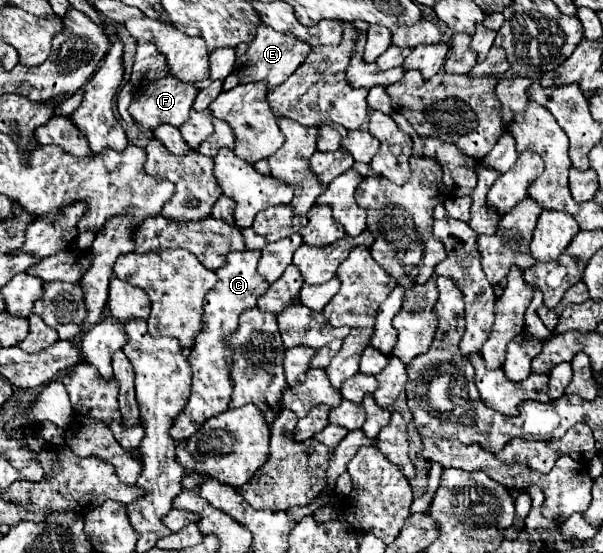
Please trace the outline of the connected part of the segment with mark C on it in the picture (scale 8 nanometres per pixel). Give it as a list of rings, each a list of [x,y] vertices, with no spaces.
[[[232,251],[226,257],[226,263],[220,269],[216,269],[218,283],[204,299],[204,317],[202,317],[204,327],[198,333],[196,343],[188,355],[188,361],[192,361],[192,371],[194,371],[192,391],[184,413],[180,415],[180,419],[176,419],[176,425],[172,427],[172,437],[176,437],[176,441],[188,439],[196,429],[200,429],[200,425],[208,417],[226,411],[230,405],[230,397],[234,389],[230,377],[234,351],[226,343],[226,339],[236,331],[238,317],[244,311],[256,307],[256,299],[264,295],[266,289],[270,287],[270,283],[264,281],[264,277],[260,277],[256,271],[258,259],[260,259],[260,251]]]

